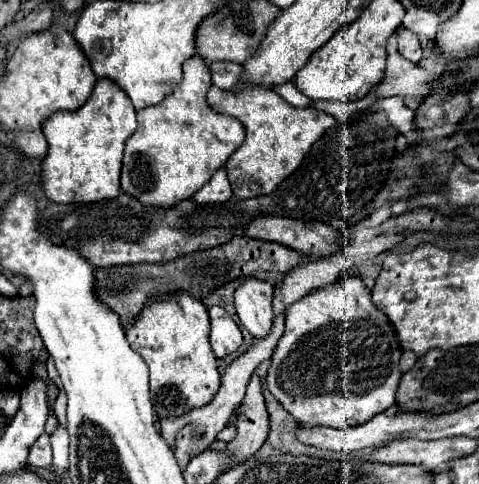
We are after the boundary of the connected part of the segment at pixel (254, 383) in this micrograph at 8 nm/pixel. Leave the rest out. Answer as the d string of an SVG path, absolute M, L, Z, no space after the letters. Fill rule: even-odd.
M254 373L248 383L246 397L238 409L236 417L236 439L226 445L224 451L242 463L250 459L268 437L268 413L262 397L262 381Z

